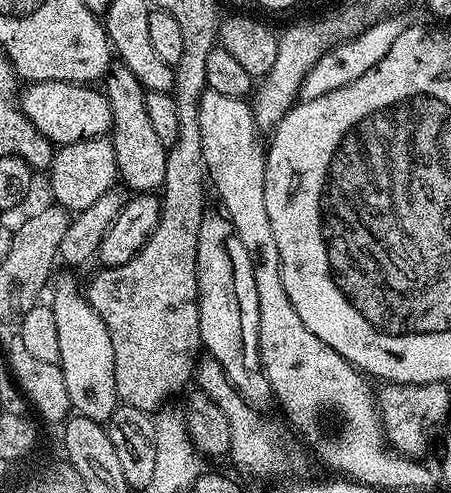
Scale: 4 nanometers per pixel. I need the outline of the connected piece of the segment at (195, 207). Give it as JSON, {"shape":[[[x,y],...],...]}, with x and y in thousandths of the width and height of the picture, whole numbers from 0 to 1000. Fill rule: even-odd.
{"shape":[[[404,87],[404,116],[390,126],[381,148],[381,183],[377,187],[381,203],[390,209],[395,225],[395,286],[386,286],[386,294],[373,300],[373,316],[368,318],[368,359],[364,361],[364,377],[355,406],[355,438],[350,440],[350,456],[339,465],[337,479],[319,493],[319,503],[302,515],[288,529],[279,529],[279,538],[268,542],[231,542],[222,552],[197,570],[191,580],[191,604],[195,617],[208,627],[208,635],[217,635],[217,643],[226,643],[226,651],[235,659],[235,667],[244,675],[244,692],[253,700],[253,765],[257,767],[257,799],[268,819],[284,819],[297,830],[315,832],[326,838],[346,838],[366,824],[364,817],[379,805],[388,793],[399,793],[417,777],[417,767],[428,767],[430,755],[439,744],[439,726],[435,718],[443,712],[443,684],[448,692],[448,657],[441,651],[441,598],[439,570],[435,568],[435,507],[439,505],[439,469],[441,456],[448,454],[457,438],[452,426],[452,375],[457,383],[457,341],[450,318],[448,294],[448,262],[441,258],[441,217],[443,199],[461,174],[457,164],[457,116],[466,116],[470,103],[421,103],[421,87]]]}

